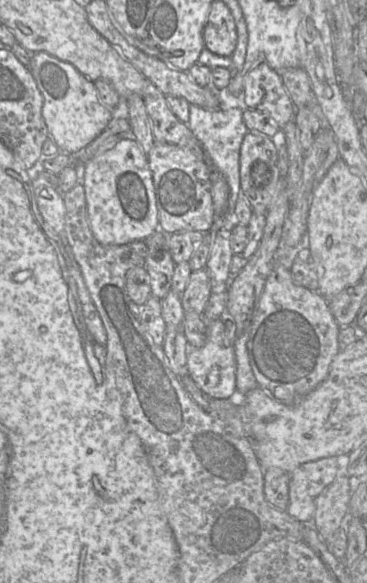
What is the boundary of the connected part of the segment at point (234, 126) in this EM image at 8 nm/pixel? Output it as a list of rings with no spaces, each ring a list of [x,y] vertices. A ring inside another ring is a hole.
[[[197,105],[190,106],[189,121],[186,123],[196,138],[200,141],[204,154],[210,159],[212,168],[220,172],[229,186],[229,199],[226,212],[223,216],[215,218],[214,224],[208,232],[217,232],[222,228],[230,228],[234,219],[234,210],[237,197],[241,193],[240,183],[240,148],[244,136],[249,131],[241,108],[210,111]]]

